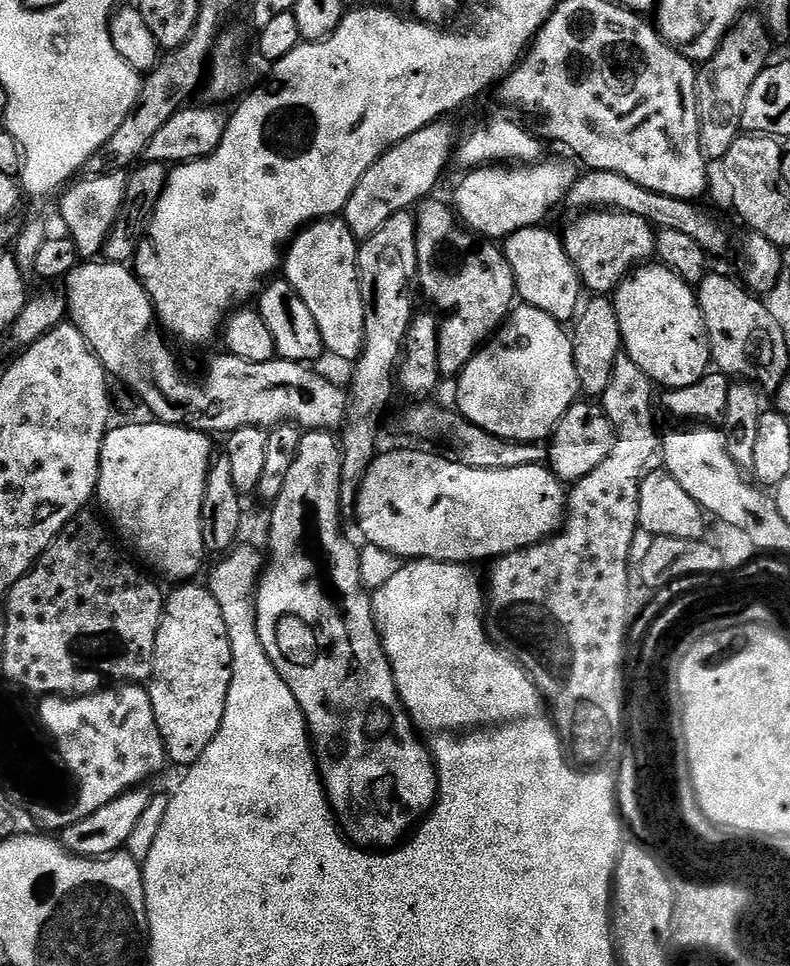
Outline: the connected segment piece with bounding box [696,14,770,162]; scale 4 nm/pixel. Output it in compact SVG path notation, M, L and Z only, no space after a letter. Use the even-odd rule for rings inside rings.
M752 14L741 16L726 33L715 54L703 61L696 73L700 145L704 151L704 159L709 162L723 161L730 146L734 146L736 139L742 135L740 123L742 110L746 110L746 94L750 94L754 78L762 74L770 60L768 44L764 41L765 29L757 17L756 20Z

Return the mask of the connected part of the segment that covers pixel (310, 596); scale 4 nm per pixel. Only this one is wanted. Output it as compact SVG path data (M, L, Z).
M308 430L300 437L298 452L294 458L294 466L290 466L290 474L286 474L286 486L282 486L282 494L271 505L272 521L268 524L268 548L266 547L266 563L262 569L260 583L256 590L254 607L258 638L270 658L270 662L278 670L278 674L290 686L294 698L298 698L298 706L308 723L308 734L312 742L312 750L316 754L316 769L320 772L320 781L324 784L324 793L328 795L328 805L332 807L337 824L340 825L345 837L357 846L368 850L384 850L397 842L403 841L406 834L413 831L414 825L425 814L432 811L436 802L436 766L432 762L432 753L424 743L421 735L408 717L404 703L394 682L394 674L390 662L384 654L380 635L376 630L376 619L372 617L372 598L364 587L359 576L359 558L357 545L352 545L344 537L340 529L340 445L337 437L328 430Z

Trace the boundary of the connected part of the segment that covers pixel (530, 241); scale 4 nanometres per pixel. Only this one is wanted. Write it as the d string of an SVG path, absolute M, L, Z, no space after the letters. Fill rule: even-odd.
M546 227L523 228L505 236L502 240L504 257L510 262L510 270L514 270L517 297L524 304L542 310L542 314L550 314L550 318L568 322L577 315L582 304L580 275L566 254L563 239Z

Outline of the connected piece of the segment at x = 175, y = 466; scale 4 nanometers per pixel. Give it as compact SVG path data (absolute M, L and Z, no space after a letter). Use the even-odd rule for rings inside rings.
M151 422L152 424L124 424L121 428L116 426L109 427L108 433L104 435L102 442L102 450L100 451L100 477L96 483L96 496L98 504L108 511L110 519L116 523L116 528L132 543L132 548L153 568L151 571L157 577L165 576L168 580L176 580L172 582L188 582L200 572L200 567L204 564L204 556L206 557L206 549L204 539L202 538L202 498L206 490L206 478L208 470L212 466L214 459L214 451L212 452L213 437L207 432L197 432L196 429L178 424L162 424L159 422Z

